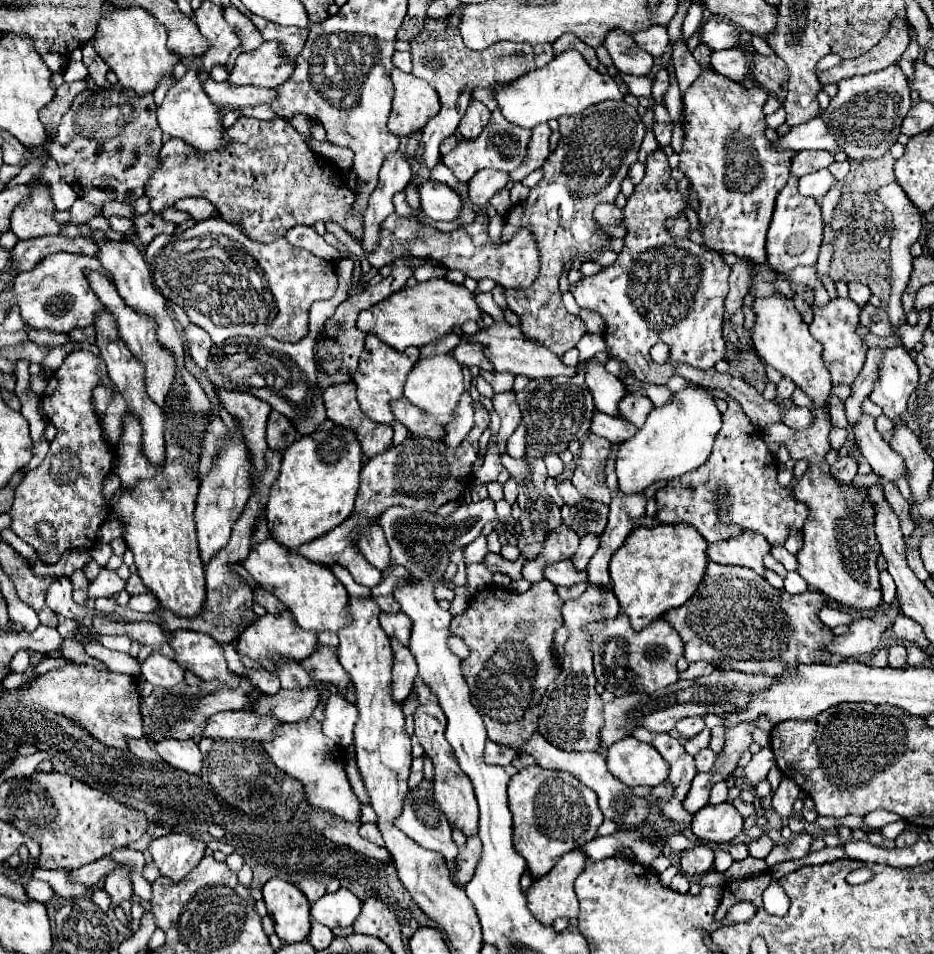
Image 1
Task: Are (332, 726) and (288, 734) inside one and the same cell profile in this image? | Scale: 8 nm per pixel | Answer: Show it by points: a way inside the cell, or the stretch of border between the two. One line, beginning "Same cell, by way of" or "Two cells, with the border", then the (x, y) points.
Two cells, with the border (321, 723), (322, 732), (343, 749)

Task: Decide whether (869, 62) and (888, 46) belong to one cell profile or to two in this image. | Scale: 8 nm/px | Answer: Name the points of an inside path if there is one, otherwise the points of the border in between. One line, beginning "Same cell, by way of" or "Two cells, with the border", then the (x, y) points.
Same cell, by way of (875, 64)

